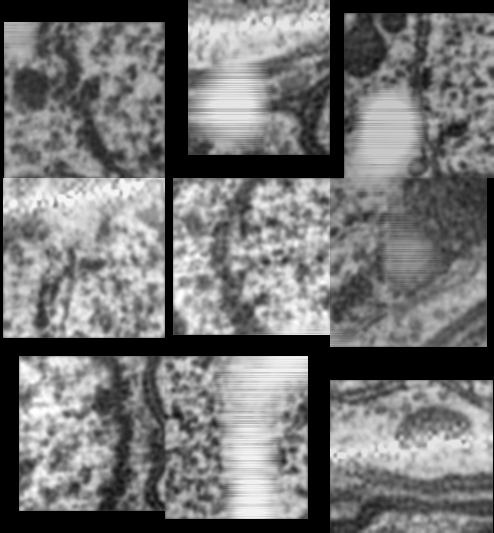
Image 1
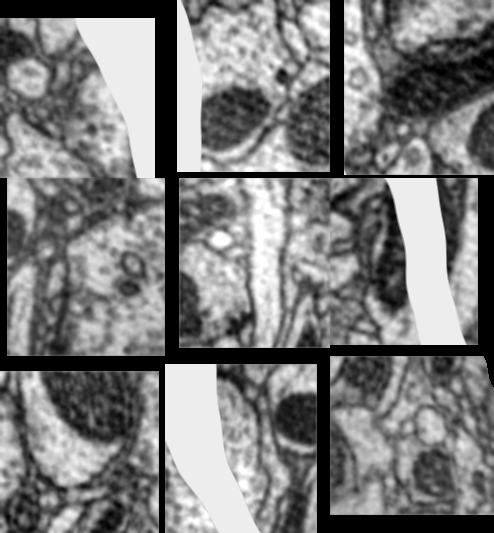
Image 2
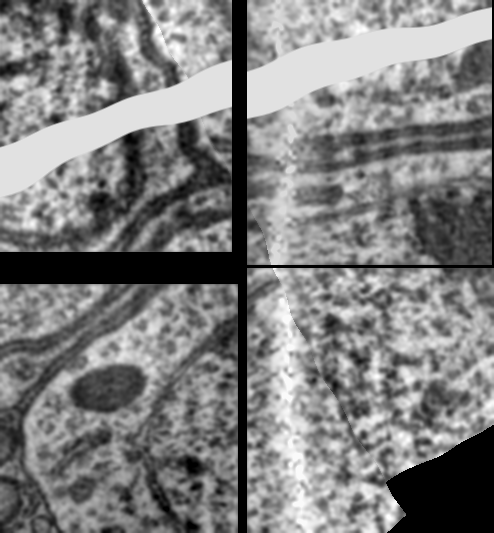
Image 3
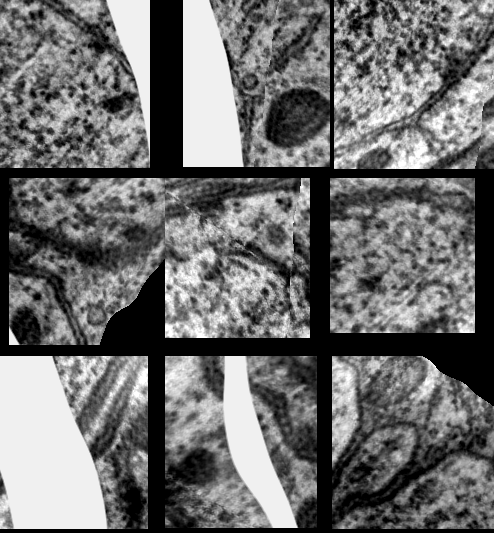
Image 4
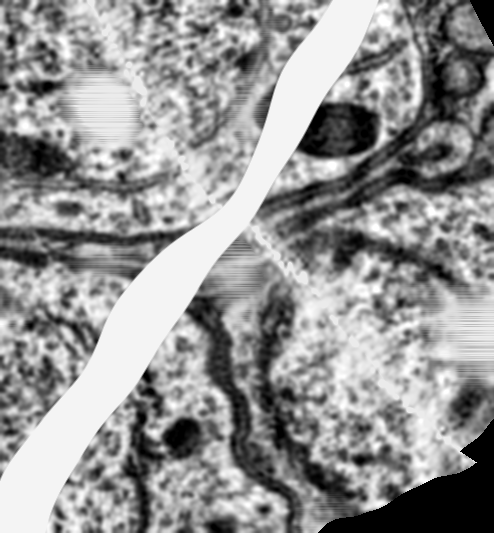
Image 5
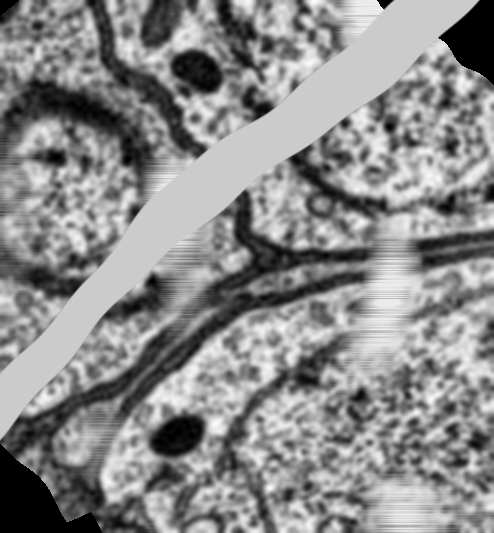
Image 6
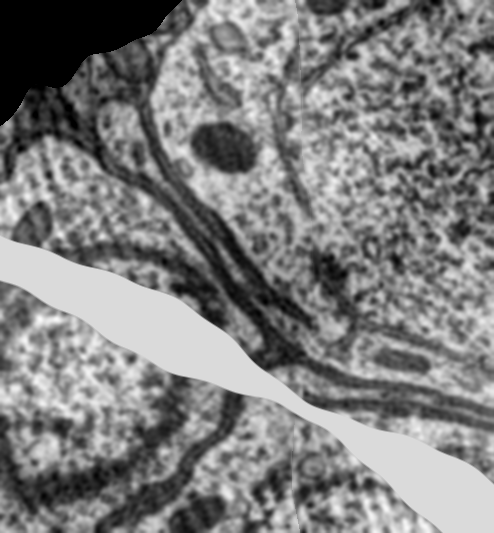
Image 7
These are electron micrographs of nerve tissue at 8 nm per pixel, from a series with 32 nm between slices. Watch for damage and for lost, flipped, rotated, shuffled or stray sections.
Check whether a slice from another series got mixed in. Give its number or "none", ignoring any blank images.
2

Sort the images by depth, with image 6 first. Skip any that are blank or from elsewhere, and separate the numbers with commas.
6, 7, 3, 4, 1, 5

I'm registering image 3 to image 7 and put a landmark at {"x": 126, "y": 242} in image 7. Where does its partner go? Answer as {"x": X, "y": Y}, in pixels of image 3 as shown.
{"x": 33, "y": 246}

